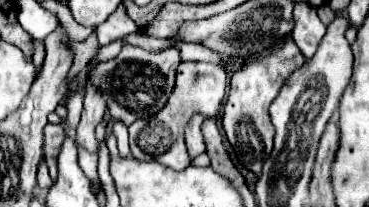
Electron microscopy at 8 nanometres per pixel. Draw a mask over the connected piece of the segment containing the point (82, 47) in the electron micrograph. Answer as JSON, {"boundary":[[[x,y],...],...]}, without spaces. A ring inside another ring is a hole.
{"boundary":[[[96,31],[90,33],[90,37],[86,41],[68,41],[70,53],[74,55],[74,65],[70,69],[70,79],[74,79],[84,67],[88,67],[88,59],[92,59],[98,51],[98,39],[96,39]]]}

